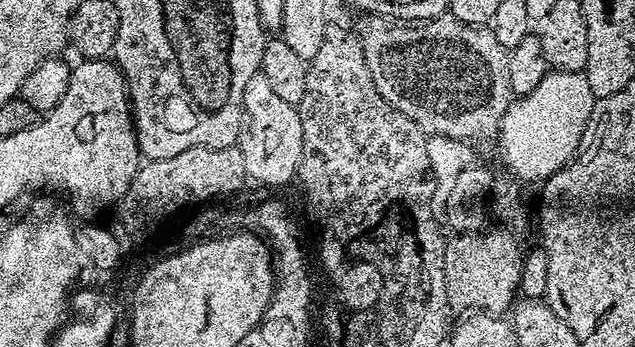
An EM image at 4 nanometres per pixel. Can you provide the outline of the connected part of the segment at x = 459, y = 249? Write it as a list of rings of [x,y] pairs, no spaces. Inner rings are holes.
[[[512,232],[506,236],[460,234],[457,240],[449,239],[444,246],[444,277],[449,301],[472,308],[468,310],[511,309],[520,292],[522,251],[516,240]]]

